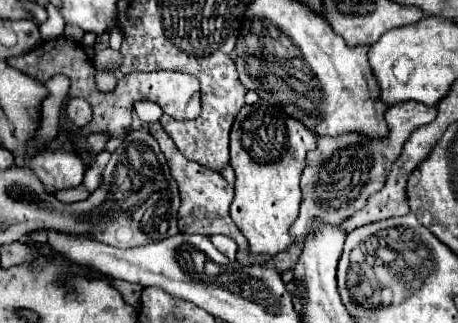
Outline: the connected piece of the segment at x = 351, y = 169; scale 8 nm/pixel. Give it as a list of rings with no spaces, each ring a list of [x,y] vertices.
[[[408,101],[386,109],[384,119],[388,123],[388,135],[384,139],[368,137],[364,133],[342,133],[336,137],[320,137],[318,147],[310,151],[306,157],[306,169],[300,179],[302,205],[300,205],[300,215],[292,225],[292,237],[294,237],[292,249],[286,249],[276,257],[256,257],[254,265],[270,265],[278,273],[292,269],[296,257],[300,255],[300,237],[304,237],[304,229],[312,225],[312,217],[324,217],[324,221],[336,223],[360,211],[366,205],[368,197],[380,191],[382,185],[386,183],[390,167],[396,161],[396,157],[402,153],[402,147],[406,139],[412,135],[412,131],[422,125],[428,125],[436,117],[436,113],[438,113],[436,105]]]

